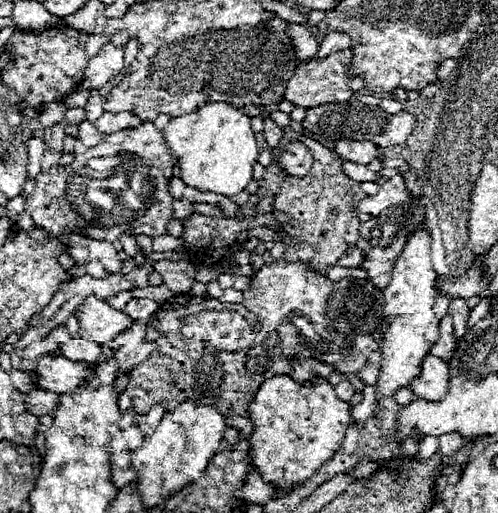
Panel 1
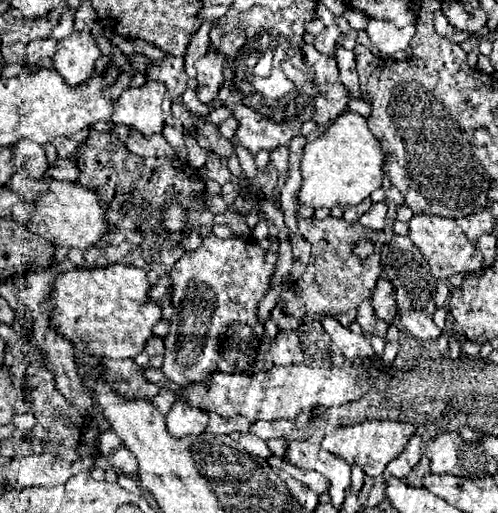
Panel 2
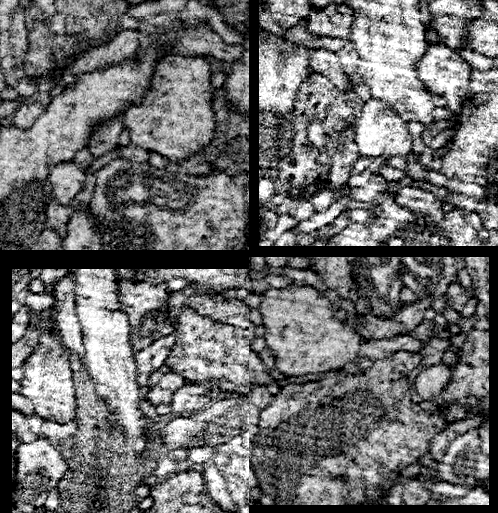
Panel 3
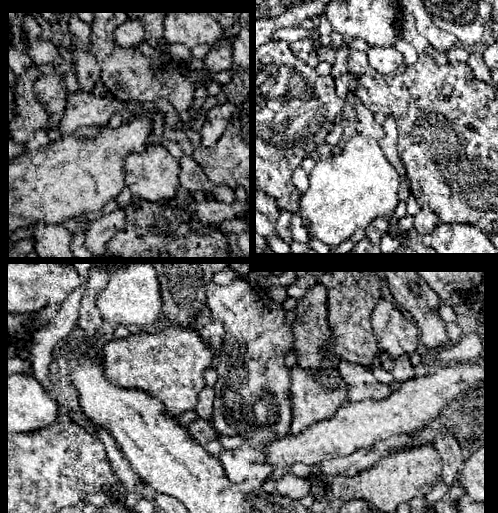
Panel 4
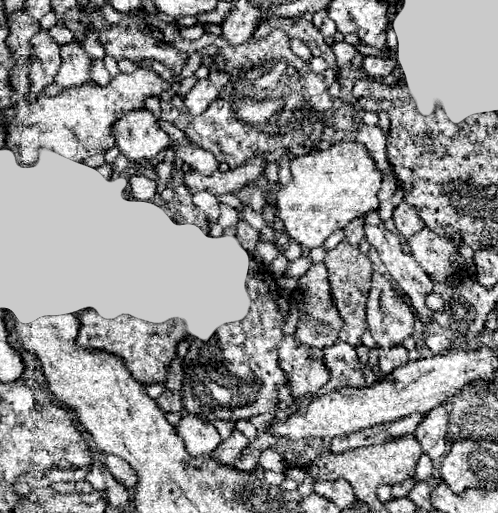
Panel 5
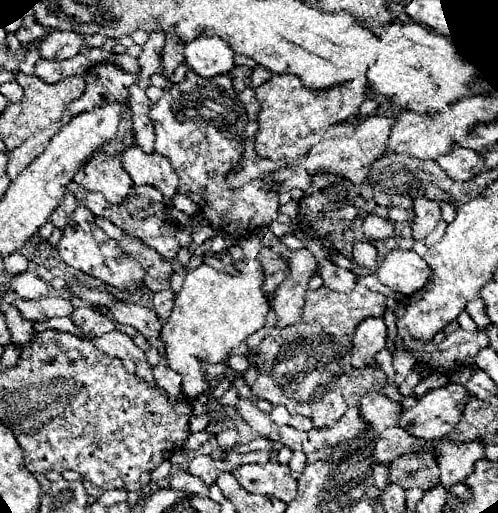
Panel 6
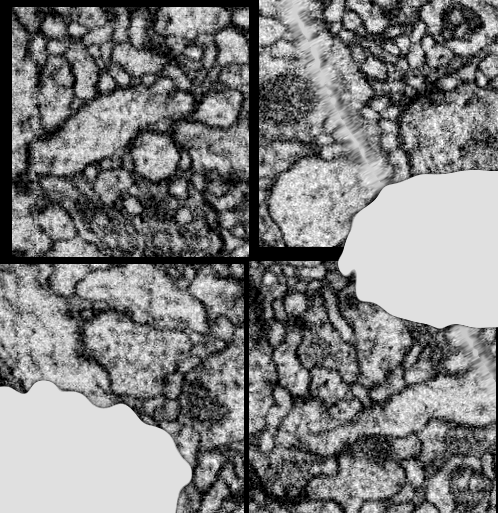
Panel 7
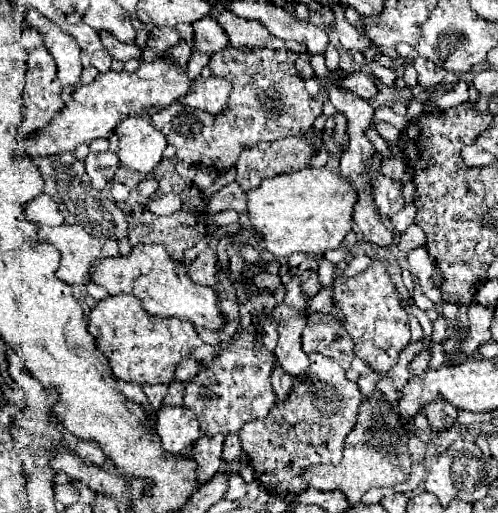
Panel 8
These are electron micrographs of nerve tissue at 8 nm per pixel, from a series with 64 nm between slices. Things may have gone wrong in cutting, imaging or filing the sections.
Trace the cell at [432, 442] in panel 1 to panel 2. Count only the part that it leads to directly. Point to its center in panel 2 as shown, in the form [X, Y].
[108, 442]

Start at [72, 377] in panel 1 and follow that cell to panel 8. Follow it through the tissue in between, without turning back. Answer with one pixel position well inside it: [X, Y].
[61, 46]

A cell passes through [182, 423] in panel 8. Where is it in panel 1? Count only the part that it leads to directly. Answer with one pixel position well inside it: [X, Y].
[434, 384]

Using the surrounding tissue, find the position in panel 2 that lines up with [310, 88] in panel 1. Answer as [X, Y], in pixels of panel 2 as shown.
[433, 237]

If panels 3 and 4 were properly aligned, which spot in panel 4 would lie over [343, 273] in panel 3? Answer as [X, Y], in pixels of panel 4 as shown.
[291, 159]

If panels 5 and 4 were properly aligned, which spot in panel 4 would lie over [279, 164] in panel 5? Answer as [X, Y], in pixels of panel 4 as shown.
[293, 170]

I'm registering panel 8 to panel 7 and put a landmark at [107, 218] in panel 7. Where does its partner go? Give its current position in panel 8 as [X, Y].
[92, 205]

